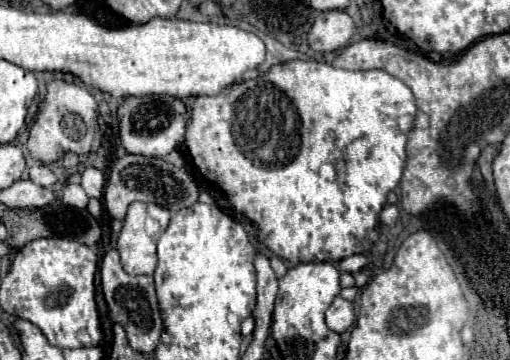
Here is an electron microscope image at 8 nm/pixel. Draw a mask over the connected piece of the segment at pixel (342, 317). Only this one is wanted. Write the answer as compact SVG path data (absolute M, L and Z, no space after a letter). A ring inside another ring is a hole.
M337 296L333 300L333 304L327 308L325 312L325 322L329 326L329 330L341 334L347 328L351 328L351 324L355 322L355 312L353 312L353 304L343 300L341 296Z

